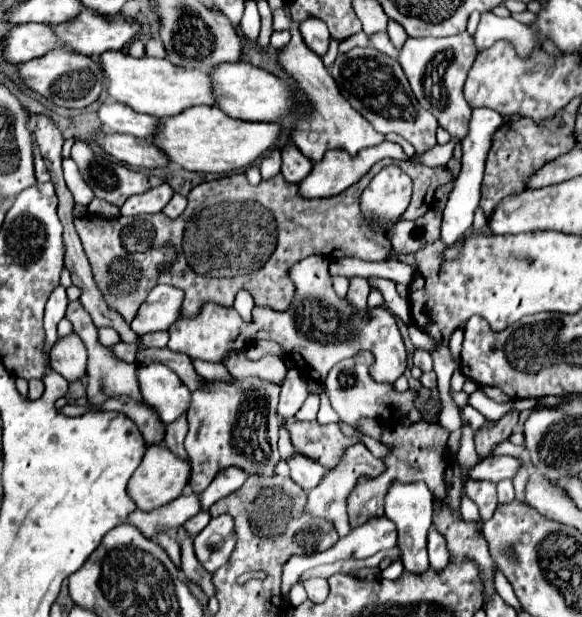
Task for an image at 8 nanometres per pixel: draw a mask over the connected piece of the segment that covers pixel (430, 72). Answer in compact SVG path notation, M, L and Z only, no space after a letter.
M460 33L454 37L444 37L444 39L408 37L398 55L398 63L402 65L418 103L424 109L428 109L440 121L440 125L444 129L448 129L448 133L454 139L466 137L466 131L470 125L472 109L468 107L468 103L462 95L462 85L468 77L468 71L472 69L476 53L478 51L474 47L472 35Z

